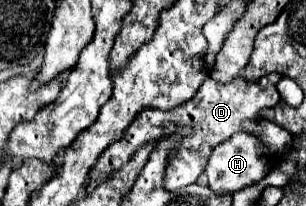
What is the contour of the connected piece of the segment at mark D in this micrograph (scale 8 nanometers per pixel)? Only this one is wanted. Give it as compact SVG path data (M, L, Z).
M265 74L261 80L243 80L243 76L233 78L231 82L217 82L213 78L207 78L199 90L195 92L195 96L191 100L187 100L185 104L171 108L171 110L159 110L159 108L143 108L133 122L129 124L129 128L123 132L121 140L117 140L117 144L111 144L101 160L95 164L95 168L91 170L91 178L95 182L105 180L105 176L113 174L115 170L121 168L121 164L125 164L129 160L129 156L143 146L149 140L161 140L167 138L169 134L177 134L181 136L181 144L177 148L177 152L173 152L173 156L169 158L169 166L167 166L167 176L165 176L165 188L167 190L179 190L185 188L193 182L197 182L199 174L205 170L209 156L213 152L213 148L225 140L229 140L235 132L243 132L241 124L245 120L261 120L261 110L265 108L273 108L281 102L281 96L277 92L277 82L281 80L279 74Z

